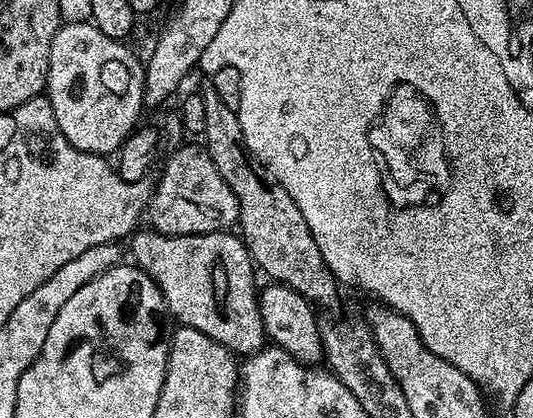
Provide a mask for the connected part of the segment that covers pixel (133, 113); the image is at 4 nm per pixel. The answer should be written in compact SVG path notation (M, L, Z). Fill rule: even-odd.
M63 23L58 33L52 38L52 54L50 69L46 79L48 99L52 106L52 114L56 114L56 122L76 150L91 152L97 156L117 153L130 133L139 127L144 109L142 95L146 89L146 73L143 61L129 48L129 43L108 38L108 34L100 34L100 30L92 23Z

